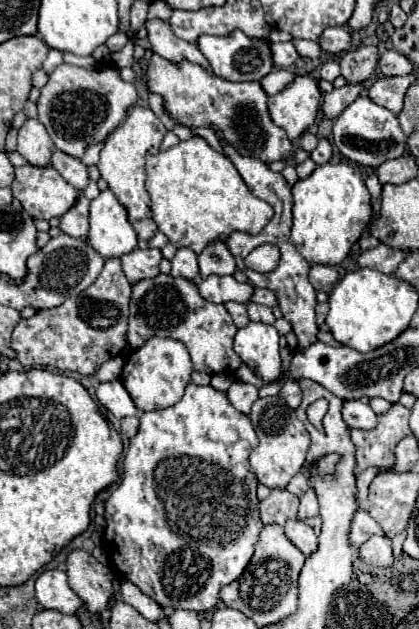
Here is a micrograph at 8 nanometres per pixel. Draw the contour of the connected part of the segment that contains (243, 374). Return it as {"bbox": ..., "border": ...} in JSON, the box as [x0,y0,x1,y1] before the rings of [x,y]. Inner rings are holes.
{"bbox":[234,364,266,388],"border":[[[242,364],[234,374],[236,374],[236,378],[238,378],[238,380],[242,380],[242,382],[250,382],[250,384],[260,386],[260,388],[266,384],[266,382],[262,382],[262,378],[258,378],[258,376],[256,376],[248,366],[244,366],[244,364]]]}

